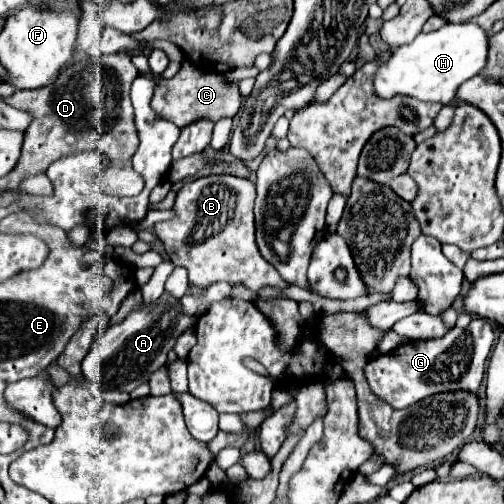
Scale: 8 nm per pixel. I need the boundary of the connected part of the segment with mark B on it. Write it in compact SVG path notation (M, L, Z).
M205 176L187 182L175 198L175 210L177 218L169 222L157 222L153 226L153 232L161 240L167 258L175 266L183 266L189 270L189 284L195 286L211 286L213 282L229 282L229 284L245 284L253 292L261 290L263 286L287 286L277 270L257 252L255 242L255 224L253 224L253 200L255 200L255 186L249 180L235 178L235 176Z

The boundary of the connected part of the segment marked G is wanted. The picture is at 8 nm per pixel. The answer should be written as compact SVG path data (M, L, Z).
M473 318L467 328L453 328L439 340L411 340L389 354L377 356L367 362L365 376L371 390L393 408L407 408L437 392L477 392L493 338L493 326L485 318Z

